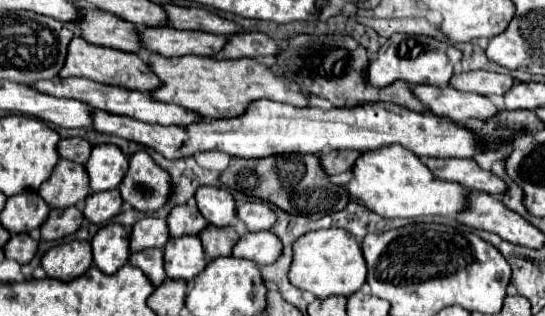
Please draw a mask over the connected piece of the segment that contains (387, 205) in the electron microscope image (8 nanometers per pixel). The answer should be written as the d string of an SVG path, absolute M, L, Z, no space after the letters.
M399 145L363 153L355 163L353 175L355 177L345 185L351 197L359 197L365 207L379 213L385 219L419 215L457 215L467 209L469 189L465 189L459 183L437 179L427 169L427 165L419 157L415 157L415 153L399 149Z

